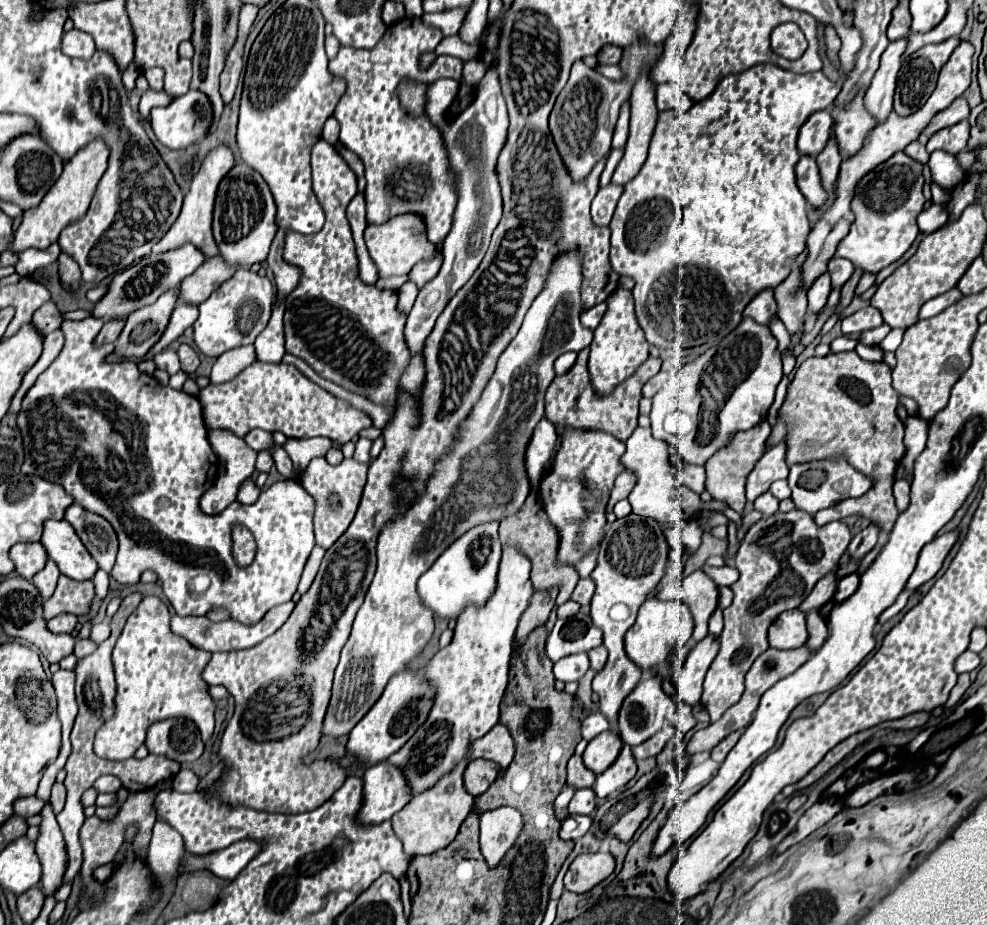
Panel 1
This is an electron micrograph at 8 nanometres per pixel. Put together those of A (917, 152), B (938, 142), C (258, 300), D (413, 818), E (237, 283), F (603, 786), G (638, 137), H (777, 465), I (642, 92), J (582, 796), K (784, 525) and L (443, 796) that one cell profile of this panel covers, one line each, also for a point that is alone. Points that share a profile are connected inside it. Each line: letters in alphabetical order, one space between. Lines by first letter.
A
B
C E
D L
F
G I
H
J
K

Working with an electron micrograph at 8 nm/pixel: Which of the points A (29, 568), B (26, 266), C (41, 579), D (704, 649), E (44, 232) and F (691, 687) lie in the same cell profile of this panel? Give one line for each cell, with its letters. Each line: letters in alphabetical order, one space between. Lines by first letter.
A
B
C
D F
E

